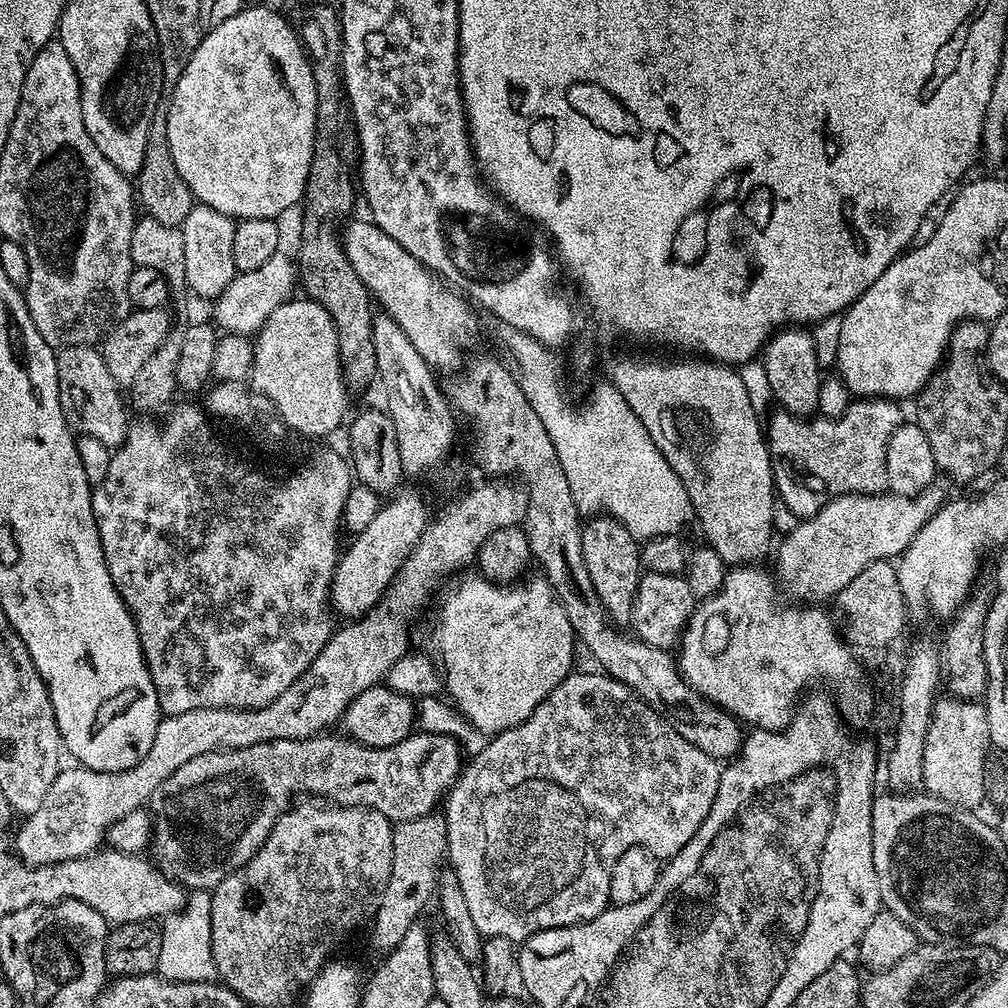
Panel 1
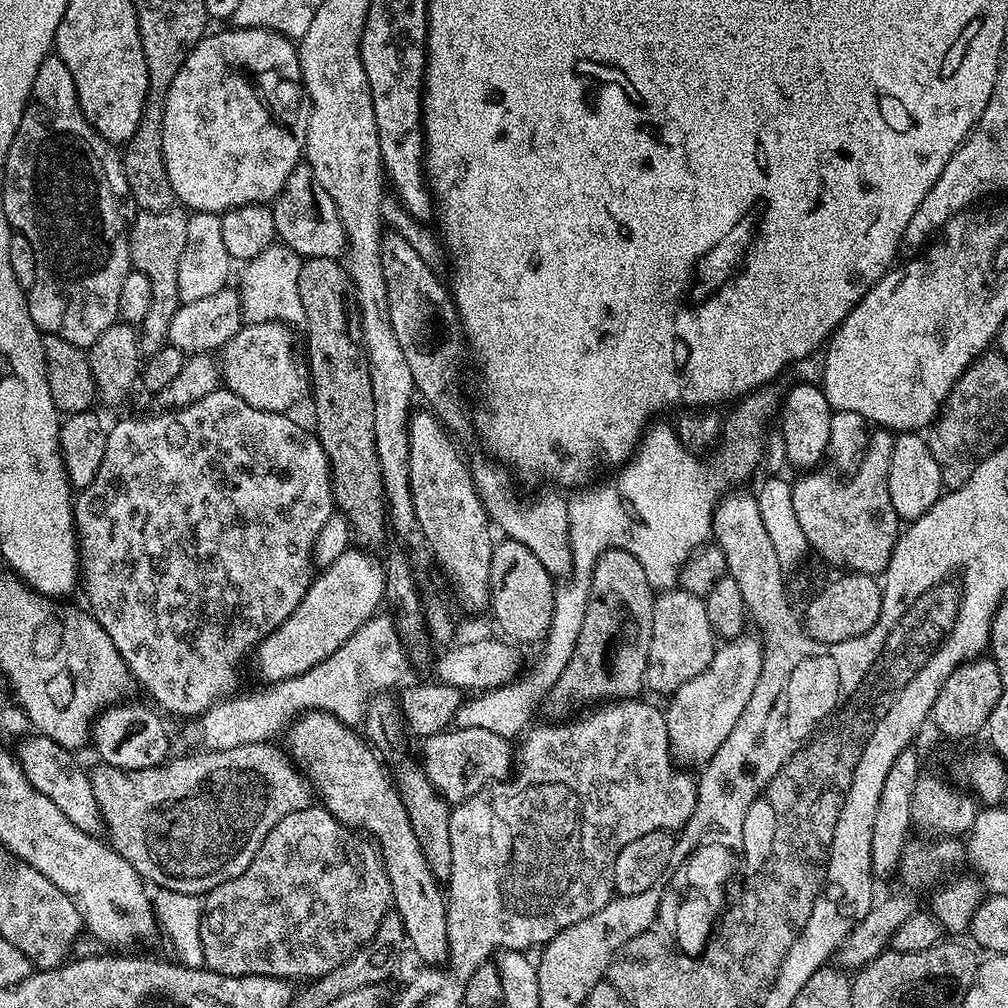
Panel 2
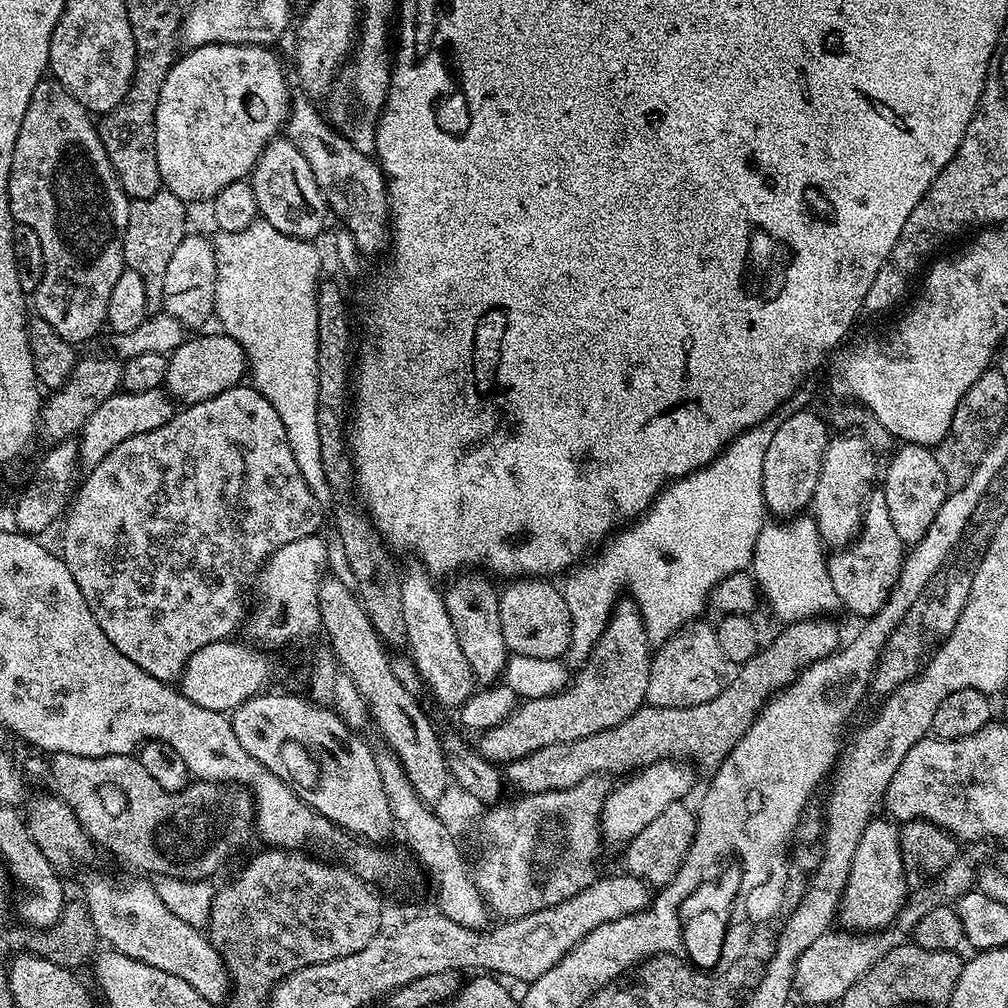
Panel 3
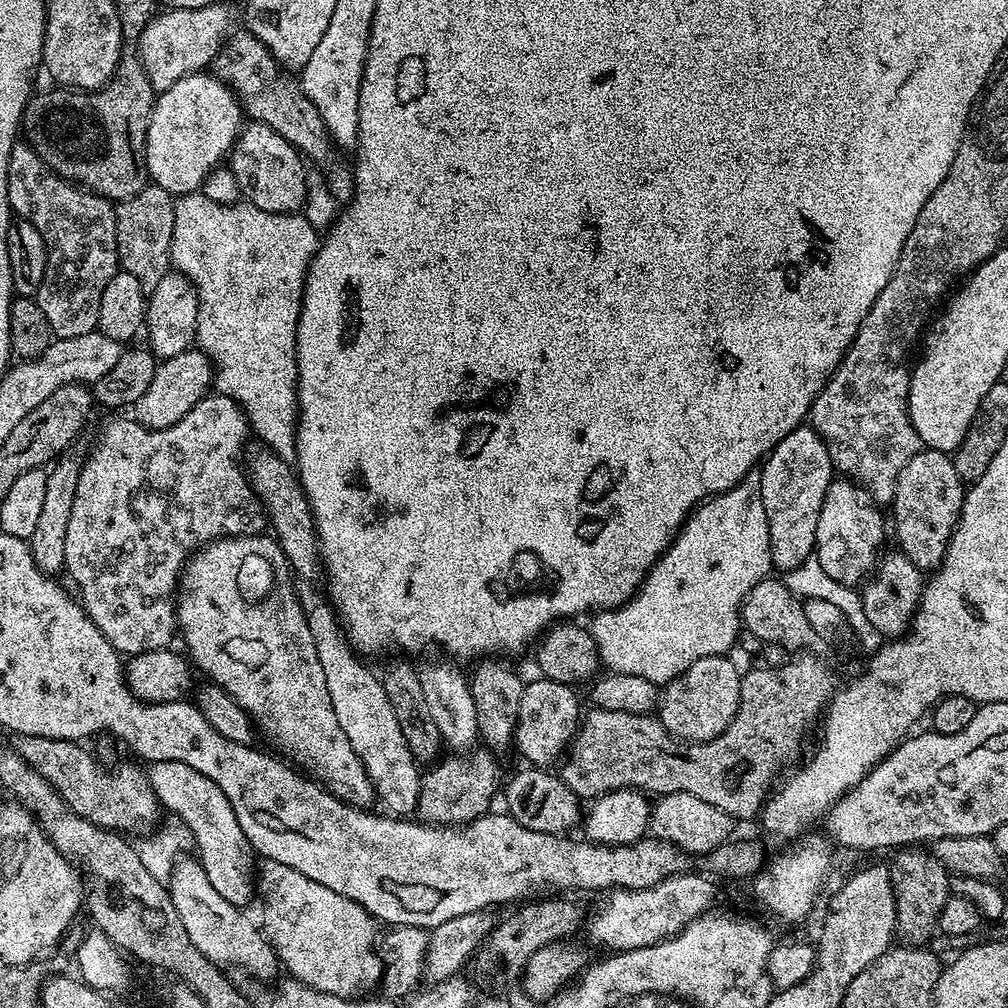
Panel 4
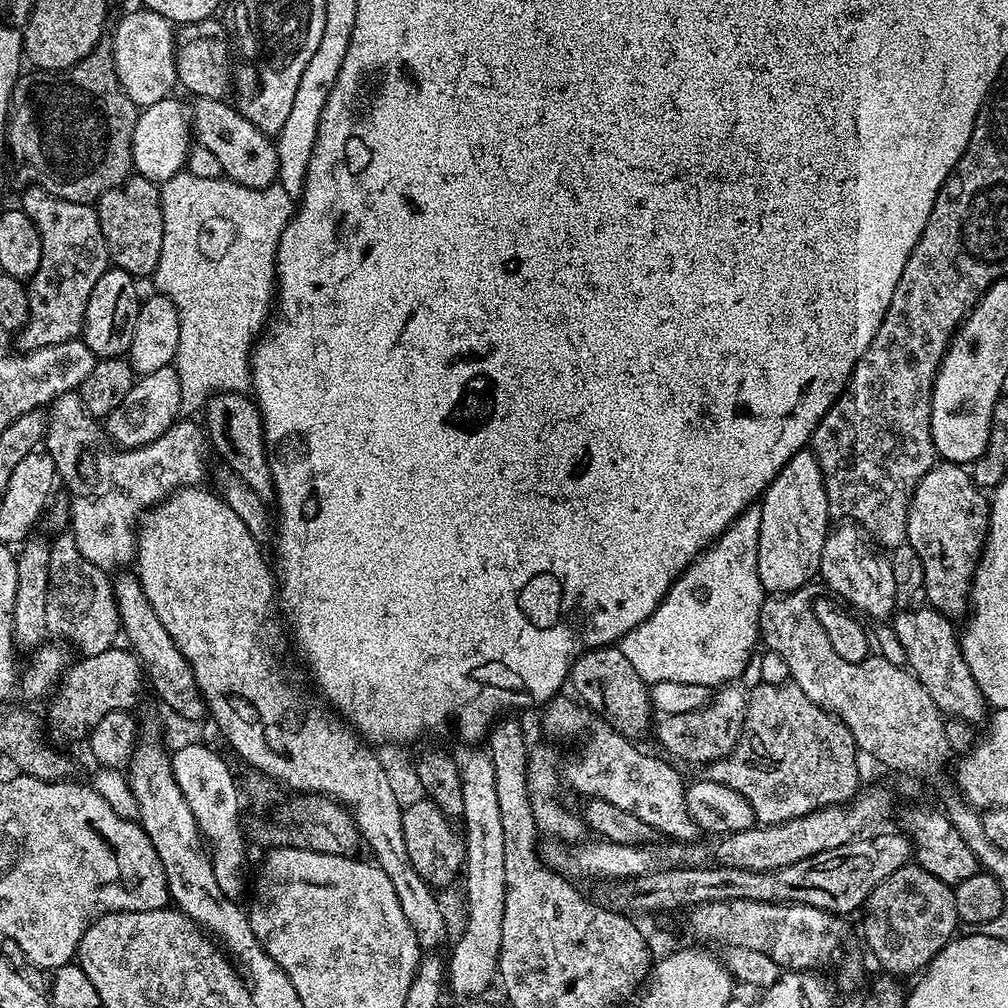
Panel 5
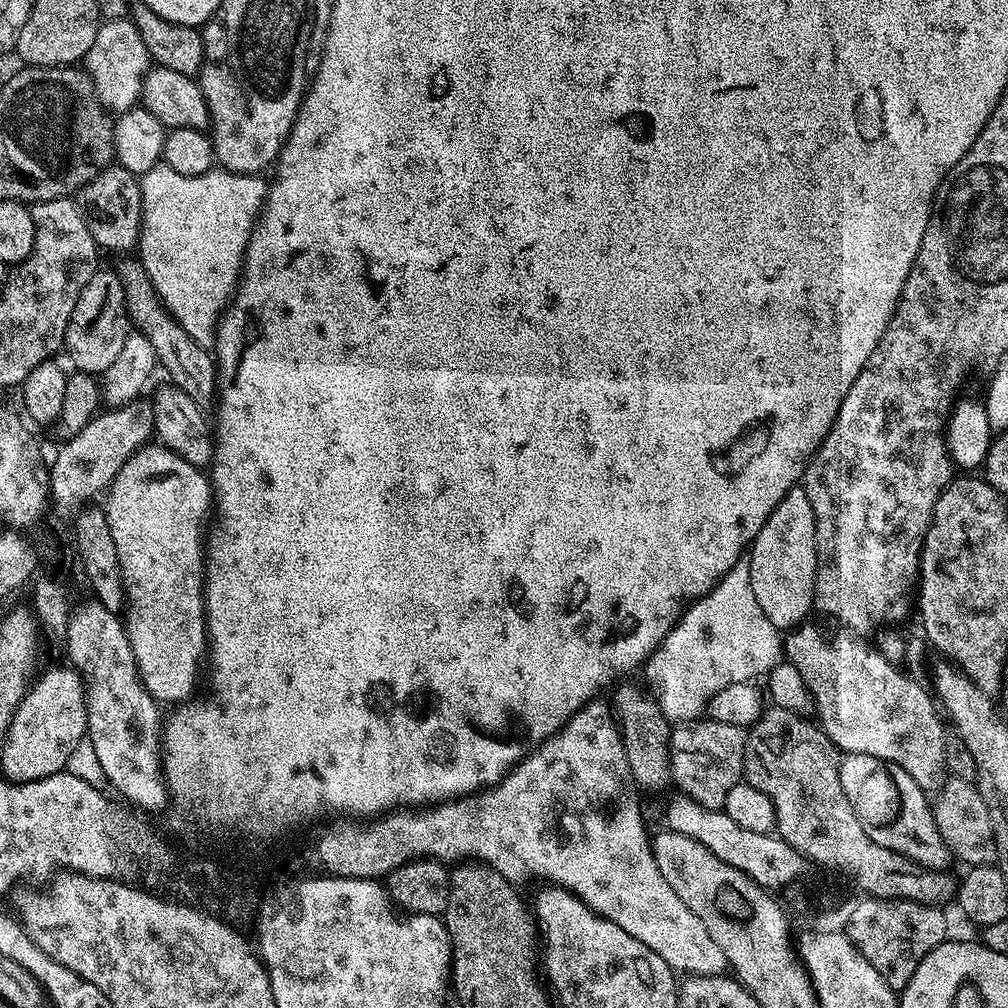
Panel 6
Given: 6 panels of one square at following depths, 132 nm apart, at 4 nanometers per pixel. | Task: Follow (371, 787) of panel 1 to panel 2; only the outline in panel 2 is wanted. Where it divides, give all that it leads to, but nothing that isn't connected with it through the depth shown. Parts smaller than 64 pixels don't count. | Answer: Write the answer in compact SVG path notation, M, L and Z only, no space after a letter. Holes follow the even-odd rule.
M452 726L433 736L423 737L422 744L424 772L436 791L452 806L469 800L484 788L507 780L514 772L513 741L507 736L490 734L490 730ZM265 742L234 746L234 750L199 750L193 756L172 758L146 770L126 770L101 763L100 768L91 769L90 779L104 819L107 843L156 888L200 896L222 882L230 882L230 878L238 878L254 862L254 854L266 842L266 834L286 814L306 810L314 804L314 792L305 773L292 763L283 747L274 745Z

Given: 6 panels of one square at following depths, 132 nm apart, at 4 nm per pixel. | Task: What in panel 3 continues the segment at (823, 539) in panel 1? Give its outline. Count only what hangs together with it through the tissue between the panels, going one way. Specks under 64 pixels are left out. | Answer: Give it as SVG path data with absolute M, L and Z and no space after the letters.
M659 760L621 779L624 781L609 791L602 806L600 822L603 843L613 844L617 850L623 849L634 837L642 834L642 830L646 830L646 826L650 826L650 822L654 822L654 818L666 810L666 806L674 806L685 799L684 795L691 790L692 783L696 780L695 774L697 775L687 763Z

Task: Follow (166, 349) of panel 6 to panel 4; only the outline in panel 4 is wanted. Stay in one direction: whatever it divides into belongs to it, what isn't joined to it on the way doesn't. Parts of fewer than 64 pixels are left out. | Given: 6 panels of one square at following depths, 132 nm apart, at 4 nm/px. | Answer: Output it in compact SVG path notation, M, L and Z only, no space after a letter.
M259 446L246 456L248 481L254 494L264 507L264 515L274 539L280 545L282 554L288 560L289 569L299 579L316 582L321 579L320 539L316 534L316 520L312 516L312 507L304 497L304 488L300 484L299 475L278 454L267 446Z

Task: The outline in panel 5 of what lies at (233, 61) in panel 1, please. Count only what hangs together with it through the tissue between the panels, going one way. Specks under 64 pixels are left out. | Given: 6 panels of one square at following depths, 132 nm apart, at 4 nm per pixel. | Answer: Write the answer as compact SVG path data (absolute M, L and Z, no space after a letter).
M176 98L154 102L154 106L143 109L137 115L132 143L132 166L147 180L163 182L185 171L188 149L193 143L194 133L190 127L190 116Z

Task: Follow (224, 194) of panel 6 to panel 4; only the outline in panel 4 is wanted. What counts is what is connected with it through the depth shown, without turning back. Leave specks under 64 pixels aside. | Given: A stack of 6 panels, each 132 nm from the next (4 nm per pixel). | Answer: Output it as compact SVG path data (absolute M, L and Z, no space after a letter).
M197 190L194 192L188 192L185 196L179 197L176 200L176 209L174 210L174 234L172 235L172 263L171 267L183 274L183 276L196 287L196 293L200 299L200 305L198 306L198 322L196 323L196 338L195 343L198 345L199 351L205 352L208 359L211 360L214 369L214 388L219 395L229 396L233 402L240 407L245 416L248 417L248 423L251 431L256 432L261 436L263 443L270 449L274 450L278 454L278 458L282 458L288 465L295 465L296 462L296 418L298 415L298 409L296 407L296 331L298 330L298 318L300 317L300 303L304 297L304 279L308 273L308 267L310 262L316 256L316 250L320 247L321 237L318 235L318 231L310 226L310 223L302 214L295 212L271 212L270 210L258 210L258 206L247 202L237 202L235 204L219 204L218 202L210 202L210 198L204 196L203 191Z

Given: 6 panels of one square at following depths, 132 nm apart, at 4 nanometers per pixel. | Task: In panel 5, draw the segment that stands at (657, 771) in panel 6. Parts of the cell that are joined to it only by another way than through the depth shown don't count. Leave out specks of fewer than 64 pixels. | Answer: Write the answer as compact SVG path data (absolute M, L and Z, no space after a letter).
M618 646L592 648L589 652L583 652L572 664L570 688L571 684L571 691L616 732L629 738L644 736L647 732L649 735L654 724L650 686L640 677L638 670L634 670L634 665Z

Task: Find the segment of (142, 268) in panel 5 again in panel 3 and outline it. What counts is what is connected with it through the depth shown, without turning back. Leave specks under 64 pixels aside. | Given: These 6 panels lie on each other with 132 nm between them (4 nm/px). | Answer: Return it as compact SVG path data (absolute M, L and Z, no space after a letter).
M167 190L154 194L154 198L133 200L128 205L130 218L124 235L124 263L127 271L142 278L142 286L146 286L146 306L149 313L159 313L164 307L162 286L166 282L166 265L174 250L178 250L178 242L182 242L189 231L188 208L185 201L179 200Z

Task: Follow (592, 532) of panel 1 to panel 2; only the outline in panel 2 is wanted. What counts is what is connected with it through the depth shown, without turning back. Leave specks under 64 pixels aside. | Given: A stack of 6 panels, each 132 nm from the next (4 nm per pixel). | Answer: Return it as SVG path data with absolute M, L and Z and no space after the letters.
M611 548L598 558L594 566L594 574L588 591L586 602L586 618L582 618L582 630L578 630L578 642L574 642L574 654L562 670L562 678L554 682L554 686L546 697L549 717L560 718L565 715L571 704L580 706L596 706L601 702L614 700L630 700L641 695L640 687L645 687L644 675L648 669L650 658L650 634L654 622L654 590L646 578L646 570L634 554L626 550Z

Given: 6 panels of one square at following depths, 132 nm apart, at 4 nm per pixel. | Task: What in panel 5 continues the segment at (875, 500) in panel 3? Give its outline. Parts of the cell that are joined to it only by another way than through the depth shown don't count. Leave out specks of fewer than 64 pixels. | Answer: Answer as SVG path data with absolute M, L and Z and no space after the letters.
M931 606L923 607L897 611L890 620L896 642L904 651L907 667L922 682L926 694L930 694L941 713L973 726L979 725L979 720L985 719L986 701L982 690L978 690L978 682L974 682L974 674L970 674L970 666L966 666L957 629L956 632L952 629L953 621L944 613Z

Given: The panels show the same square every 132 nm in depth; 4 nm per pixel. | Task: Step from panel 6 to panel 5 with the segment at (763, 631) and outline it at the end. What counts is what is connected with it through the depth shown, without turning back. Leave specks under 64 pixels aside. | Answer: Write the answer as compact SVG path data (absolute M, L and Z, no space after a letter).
M759 503L751 504L751 506L746 509L743 514L731 524L727 530L722 533L719 538L716 539L714 544L709 544L707 548L704 549L703 552L700 553L699 556L696 557L695 560L692 561L691 564L688 565L688 569L678 577L675 582L668 588L667 594L662 598L662 602L656 607L654 610L654 614L650 614L650 618L646 618L641 622L638 626L634 626L634 630L630 630L623 638L618 641L618 647L622 650L622 654L626 654L626 659L629 660L634 665L634 670L638 670L638 674L642 677L646 683L651 686L653 684L657 684L658 682L694 682L695 684L707 684L709 686L728 686L733 682L739 681L736 680L740 675L743 674L744 671L748 668L748 659L752 656L752 651L755 650L756 644L758 648L758 641L760 640L760 611L762 610L762 606L764 605L766 599L766 593L764 591L764 587L762 586L762 582L758 578L758 534L762 530L762 510L760 509Z

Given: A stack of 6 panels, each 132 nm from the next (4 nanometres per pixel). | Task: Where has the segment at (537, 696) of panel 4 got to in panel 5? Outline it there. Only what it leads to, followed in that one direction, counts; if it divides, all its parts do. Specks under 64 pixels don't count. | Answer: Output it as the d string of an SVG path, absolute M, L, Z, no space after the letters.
M557 694L554 699L549 700L547 704L543 705L542 713L544 712L544 717L541 718L540 724L544 727L544 732L548 736L581 736L580 740L580 753L577 754L576 757L573 758L572 761L568 764L568 772L566 768L566 780L573 784L574 787L577 788L578 791L581 792L582 795L586 796L585 798L595 798L598 800L605 800L609 804L613 806L618 806L619 809L626 810L627 813L634 814L635 817L640 818L642 822L652 826L655 831L664 838L671 838L676 842L692 842L697 839L698 829L696 823L694 822L694 818L690 814L690 810L686 806L686 780L683 780L680 777L679 772L670 764L667 759L659 760L656 756L651 756L648 752L643 752L640 748L635 748L633 741L622 735L621 732L616 732L611 726L606 723L605 720L600 719L599 716L595 715L591 708L587 706L582 706L581 701L579 699L573 698L571 695L564 696L565 694Z

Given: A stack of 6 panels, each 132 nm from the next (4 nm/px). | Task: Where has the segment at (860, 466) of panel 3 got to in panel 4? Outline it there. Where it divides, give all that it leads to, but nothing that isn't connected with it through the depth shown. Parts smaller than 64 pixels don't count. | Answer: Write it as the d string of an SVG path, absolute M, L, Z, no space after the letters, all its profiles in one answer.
M846 478L833 479L818 516L814 546L815 558L833 580L856 586L875 569L884 540L884 520L879 511L872 496L859 484Z

